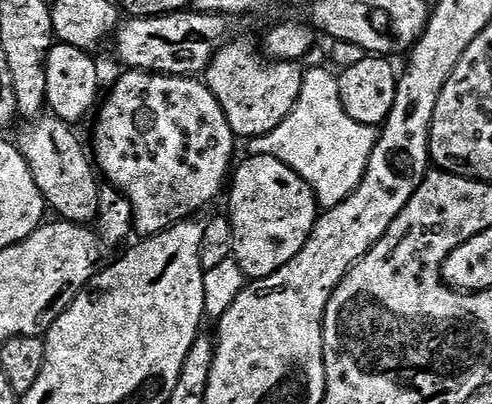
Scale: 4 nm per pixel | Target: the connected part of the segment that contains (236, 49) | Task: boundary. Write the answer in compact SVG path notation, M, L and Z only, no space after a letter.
M234 40L220 48L211 59L205 73L205 83L213 98L221 102L221 110L225 110L225 118L236 137L264 136L277 130L277 126L285 122L299 101L304 69L289 60L268 58L256 41L254 44L251 40Z

